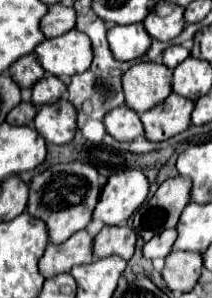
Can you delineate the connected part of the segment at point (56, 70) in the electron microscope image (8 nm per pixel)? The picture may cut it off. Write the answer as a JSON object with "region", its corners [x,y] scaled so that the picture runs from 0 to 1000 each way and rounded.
{"region":[[[325,101],[269,128],[212,128],[165,161],[165,181],[212,242],[278,262],[335,262],[401,242],[439,201],[429,141],[373,101]]]}

